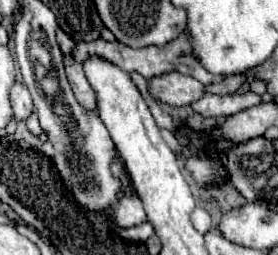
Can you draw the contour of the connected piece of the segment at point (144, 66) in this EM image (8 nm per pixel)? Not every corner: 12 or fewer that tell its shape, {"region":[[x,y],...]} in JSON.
{"region":[[189,33],[163,47],[131,49],[119,41],[79,43],[71,57],[101,57],[153,77],[179,71],[205,85],[223,81],[191,51]]}

